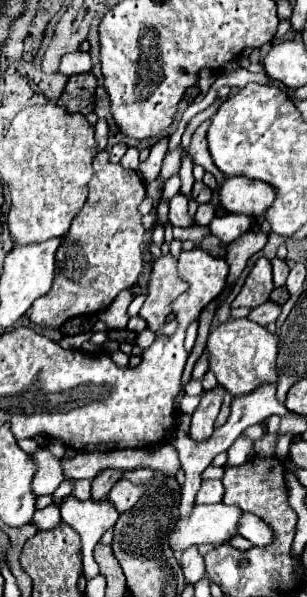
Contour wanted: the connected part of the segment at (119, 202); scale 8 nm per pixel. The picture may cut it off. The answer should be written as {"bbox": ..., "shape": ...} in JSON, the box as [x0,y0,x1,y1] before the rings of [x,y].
{"bbox":[27,150,145,328],"shape":[[[101,150],[95,156],[93,170],[95,170],[95,176],[91,180],[87,204],[81,208],[79,216],[75,216],[55,256],[53,288],[51,292],[47,292],[47,296],[41,296],[39,300],[35,300],[35,304],[27,310],[27,316],[31,314],[31,322],[41,328],[61,328],[63,322],[67,322],[69,318],[75,318],[81,314],[95,314],[97,308],[101,308],[99,312],[103,312],[115,300],[115,296],[121,290],[131,288],[141,274],[141,244],[143,244],[145,228],[141,226],[141,214],[137,206],[141,204],[145,196],[145,182],[139,176],[139,172],[127,170],[121,164],[109,162],[109,152],[105,150]]]}

